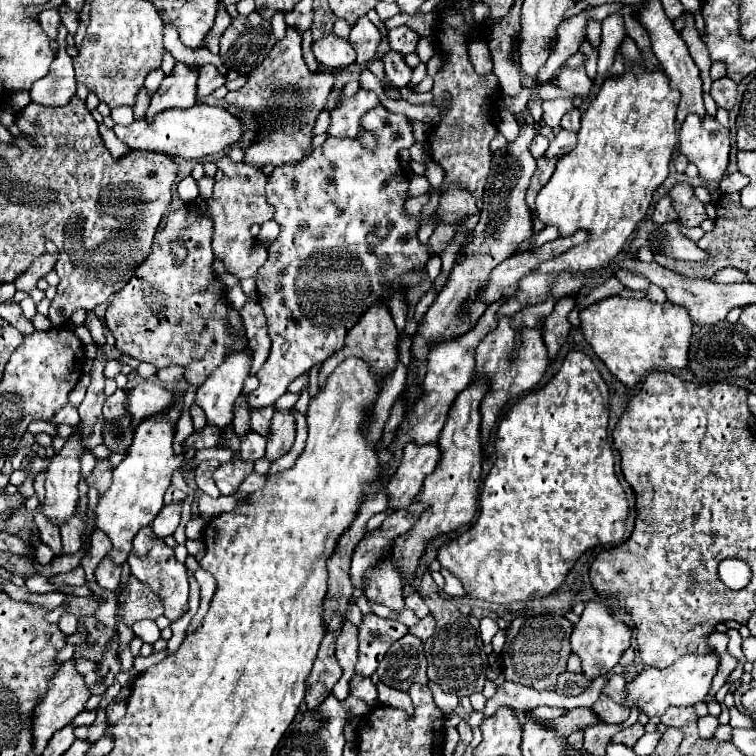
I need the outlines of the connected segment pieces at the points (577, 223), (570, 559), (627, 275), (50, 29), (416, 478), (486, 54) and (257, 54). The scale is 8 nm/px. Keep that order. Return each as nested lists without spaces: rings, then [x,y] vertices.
[[[633,67],[633,71],[627,71],[625,75],[621,77],[615,77],[615,79],[607,79],[597,95],[595,101],[591,101],[589,109],[581,115],[581,129],[577,133],[577,145],[571,153],[567,153],[565,157],[561,157],[557,161],[557,169],[553,173],[553,177],[549,179],[549,183],[539,191],[537,199],[535,199],[535,213],[537,213],[537,219],[543,223],[543,225],[555,225],[559,229],[559,237],[569,237],[573,235],[575,231],[579,229],[585,229],[587,231],[587,241],[581,243],[581,245],[575,245],[571,247],[569,251],[565,251],[561,255],[561,259],[551,259],[551,261],[545,261],[541,265],[537,265],[533,269],[533,273],[545,273],[545,275],[551,275],[551,277],[559,277],[561,273],[571,273],[571,275],[591,275],[595,271],[599,271],[601,267],[607,267],[623,249],[625,241],[629,239],[629,235],[637,229],[637,223],[647,215],[647,209],[651,207],[651,201],[653,201],[653,193],[655,189],[667,179],[669,175],[669,161],[671,161],[671,153],[675,151],[675,145],[677,145],[677,129],[675,129],[675,109],[677,109],[677,101],[679,101],[679,95],[669,87],[669,81],[661,75],[661,71],[653,71],[653,73],[647,73],[643,71],[641,67]]]
[[[571,351],[563,361],[561,371],[543,389],[523,397],[503,417],[499,431],[497,431],[497,443],[495,443],[497,461],[495,461],[493,469],[489,471],[487,479],[483,483],[483,489],[481,489],[481,497],[479,497],[479,505],[481,505],[479,519],[469,531],[465,531],[457,539],[449,541],[447,545],[443,545],[439,549],[439,557],[437,557],[441,567],[447,569],[449,573],[453,573],[461,581],[461,585],[467,591],[469,597],[483,599],[483,601],[489,601],[489,603],[501,603],[501,605],[509,605],[513,601],[529,601],[529,599],[545,597],[545,595],[553,593],[555,589],[559,589],[563,585],[569,569],[575,565],[575,561],[587,549],[597,547],[597,545],[617,545],[617,543],[623,541],[629,503],[627,503],[627,493],[621,487],[621,483],[615,475],[615,469],[613,469],[615,467],[615,455],[613,455],[613,449],[611,449],[611,441],[607,437],[607,423],[609,423],[609,389],[607,389],[605,381],[601,379],[599,371],[595,369],[593,361],[583,351]]]
[[[617,269],[615,277],[617,277],[627,289],[633,289],[633,291],[645,291],[647,285],[649,285],[649,281],[647,281],[643,275],[633,273],[633,271],[629,271],[629,269]]]
[[[41,11],[37,15],[37,21],[41,25],[41,29],[45,31],[47,37],[55,39],[57,33],[59,33],[59,25],[61,25],[61,17],[59,17],[59,11]]]
[[[407,445],[399,467],[387,483],[387,497],[391,509],[407,509],[421,491],[423,479],[435,471],[441,459],[437,445]]]
[[[471,40],[468,43],[468,54],[475,71],[484,76],[492,71],[493,63],[487,42],[485,41],[484,45],[480,44],[482,44],[480,40]]]
[[[253,11],[249,17],[233,19],[219,41],[219,57],[227,69],[247,75],[263,63],[273,45],[271,23]]]

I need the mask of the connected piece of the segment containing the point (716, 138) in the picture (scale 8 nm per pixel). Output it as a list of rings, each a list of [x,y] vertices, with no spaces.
[[[689,115],[679,131],[679,149],[699,169],[699,177],[705,183],[719,181],[725,175],[729,163],[729,131],[711,117],[705,117],[705,121],[701,121],[699,117]]]

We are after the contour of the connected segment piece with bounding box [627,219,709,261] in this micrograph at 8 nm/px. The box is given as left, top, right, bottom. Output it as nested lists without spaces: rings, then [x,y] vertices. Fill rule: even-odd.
[[[649,219],[643,221],[627,255],[635,257],[639,247],[649,247],[653,253],[663,253],[673,259],[707,261],[709,255],[705,251],[701,251],[695,241],[683,237],[679,233],[679,227],[681,227],[679,221],[671,221],[669,225],[651,225]]]

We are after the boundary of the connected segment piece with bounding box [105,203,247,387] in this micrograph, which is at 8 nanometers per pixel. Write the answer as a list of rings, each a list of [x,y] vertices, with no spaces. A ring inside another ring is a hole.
[[[187,203],[185,207],[169,213],[165,227],[159,227],[153,239],[153,249],[149,257],[137,267],[135,275],[127,281],[123,289],[113,293],[113,299],[105,313],[105,325],[115,337],[115,347],[129,357],[135,357],[137,361],[145,361],[155,365],[157,369],[169,367],[169,365],[181,365],[185,369],[185,379],[189,385],[201,385],[215,367],[223,363],[223,359],[231,351],[243,351],[247,345],[247,335],[241,325],[241,315],[237,309],[233,309],[227,301],[227,291],[219,283],[219,277],[213,273],[213,249],[211,249],[211,237],[213,237],[213,223],[207,217],[195,217],[191,215],[193,203]],[[181,239],[183,247],[187,249],[187,257],[177,263],[171,245]]]

